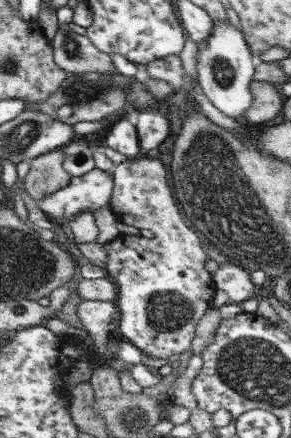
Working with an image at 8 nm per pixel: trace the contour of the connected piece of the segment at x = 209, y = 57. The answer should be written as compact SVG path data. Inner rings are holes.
M216 22L214 32L207 41L199 44L198 82L206 98L223 114L237 119L253 105L253 82L256 74L253 51L242 30L232 26L230 22Z

